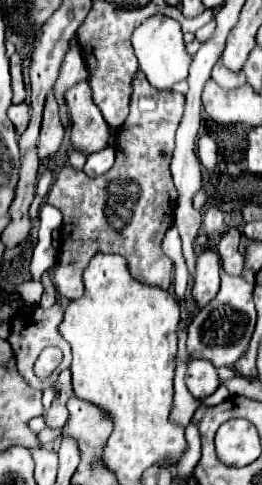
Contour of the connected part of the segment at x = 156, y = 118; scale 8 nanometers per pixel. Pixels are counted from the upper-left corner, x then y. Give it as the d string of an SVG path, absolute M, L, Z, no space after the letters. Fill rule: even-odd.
M137 74L133 80L131 112L119 128L113 168L97 178L85 176L71 164L65 164L57 172L47 202L63 212L61 248L53 272L53 282L63 298L81 296L81 274L95 252L111 252L127 258L129 270L139 282L161 288L171 286L173 262L163 254L161 240L175 220L177 190L173 186L169 162L183 106L183 94L159 92L151 88L145 74ZM143 102L151 102L151 106L143 106Z

